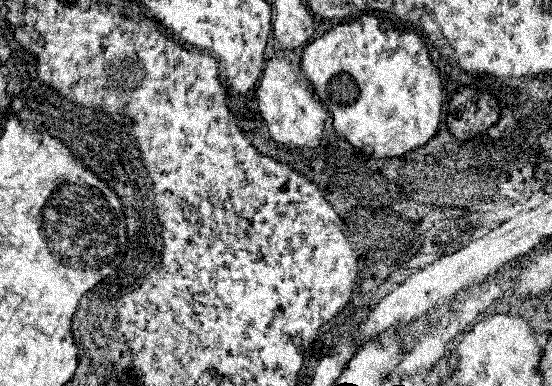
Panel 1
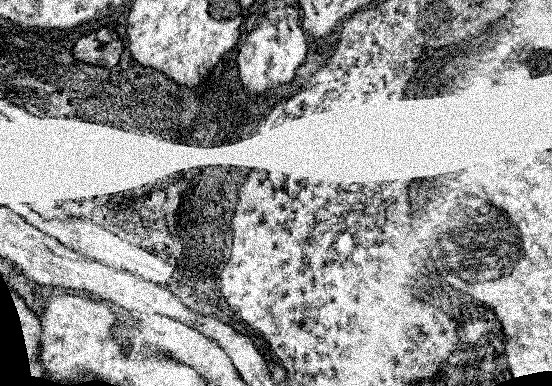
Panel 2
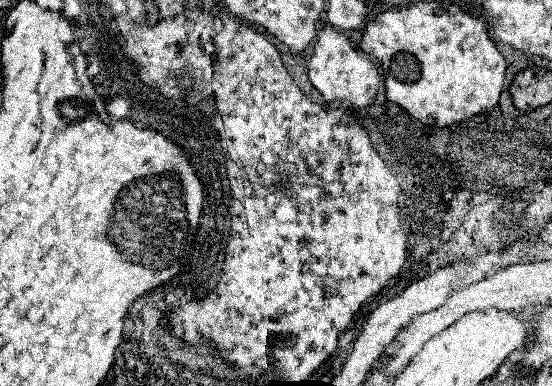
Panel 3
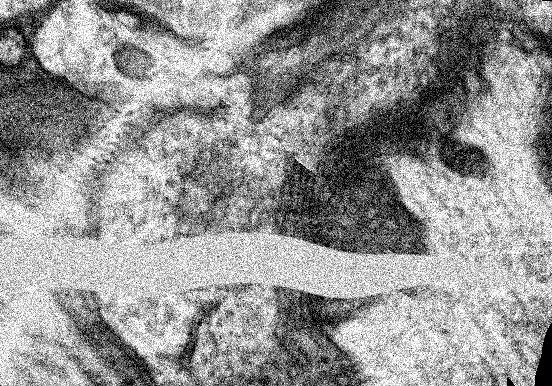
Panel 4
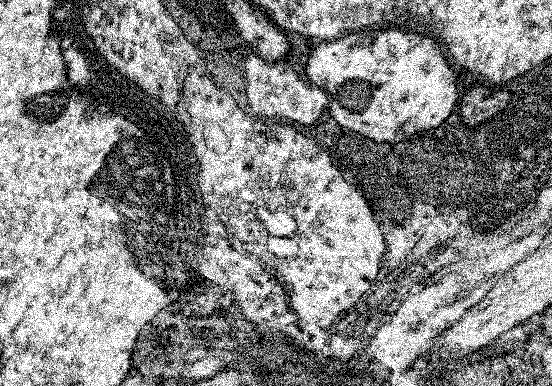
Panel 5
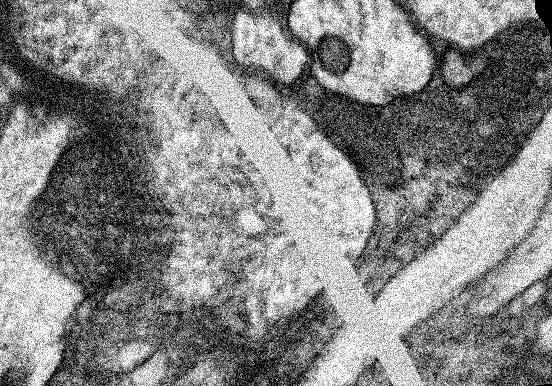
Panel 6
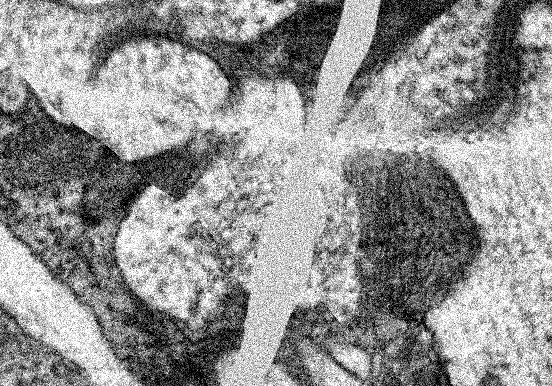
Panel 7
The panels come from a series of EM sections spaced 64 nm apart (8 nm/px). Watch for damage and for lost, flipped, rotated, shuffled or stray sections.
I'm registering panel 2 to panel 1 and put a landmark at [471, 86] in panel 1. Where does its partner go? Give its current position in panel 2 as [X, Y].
[101, 28]

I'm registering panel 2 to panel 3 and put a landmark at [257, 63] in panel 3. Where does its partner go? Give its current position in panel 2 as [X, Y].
[360, 41]

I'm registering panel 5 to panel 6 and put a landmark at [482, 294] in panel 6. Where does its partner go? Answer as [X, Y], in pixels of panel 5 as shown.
[485, 319]

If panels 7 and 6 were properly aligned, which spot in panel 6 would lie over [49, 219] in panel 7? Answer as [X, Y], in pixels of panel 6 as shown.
[437, 185]

